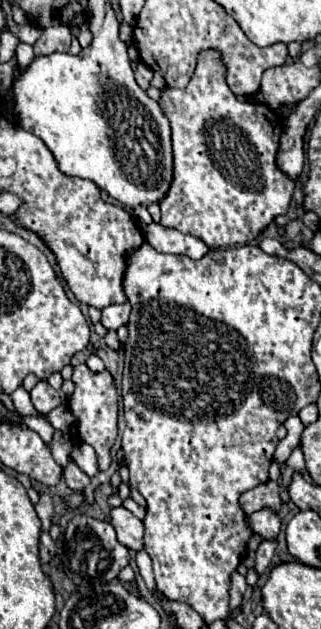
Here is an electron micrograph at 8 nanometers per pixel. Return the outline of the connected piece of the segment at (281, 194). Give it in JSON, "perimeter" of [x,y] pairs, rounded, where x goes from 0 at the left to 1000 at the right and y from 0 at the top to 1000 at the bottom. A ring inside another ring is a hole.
{"perimeter":[[[670,76],[632,79],[614,95],[601,127],[576,143],[514,140],[495,162],[533,194],[539,210],[539,289],[520,312],[495,321],[502,356],[632,382],[651,394],[776,388],[801,382],[857,343],[888,340],[913,312],[913,286],[857,261],[869,219],[882,213],[882,184],[826,165],[745,162],[701,130],[701,102]]]}

